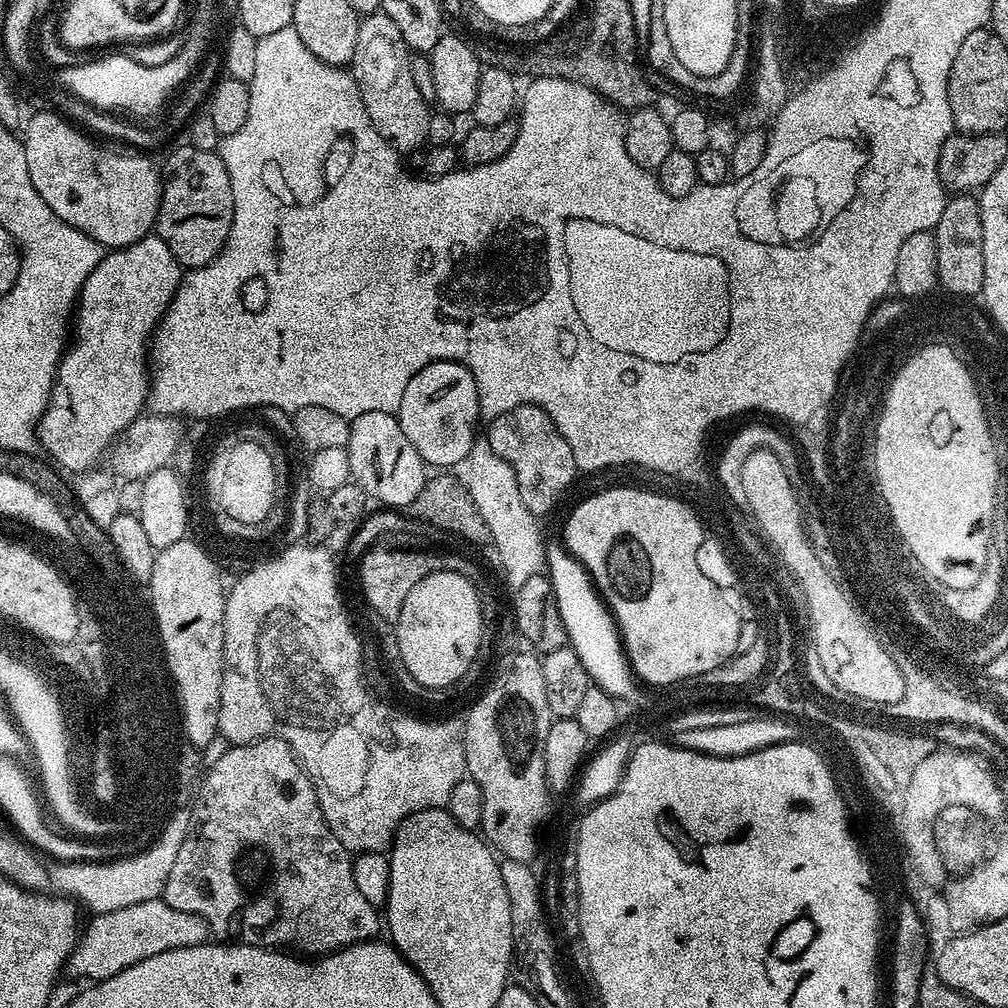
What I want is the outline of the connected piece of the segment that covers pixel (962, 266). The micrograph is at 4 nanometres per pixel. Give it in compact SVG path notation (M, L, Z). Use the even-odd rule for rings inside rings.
M956 194L945 199L942 218L938 218L934 231L938 246L936 279L939 287L953 292L956 296L979 297L984 291L984 275L986 274L979 199L972 194Z

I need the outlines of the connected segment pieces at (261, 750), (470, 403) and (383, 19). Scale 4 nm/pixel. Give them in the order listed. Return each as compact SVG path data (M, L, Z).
M266 736L262 740L252 741L251 744L238 744L225 749L225 752L213 762L212 769L208 773L205 771L199 781L198 791L190 808L188 837L186 842L182 842L182 850L178 850L178 858L174 861L174 867L170 869L170 878L166 878L162 899L170 906L174 906L174 910L186 910L190 914L198 914L208 923L209 933L220 942L253 944L259 948L273 950L283 949L285 947L283 944L289 944L292 947L289 949L297 953L311 954L319 958L328 955L329 952L337 952L339 948L373 939L379 933L376 931L379 928L381 931L382 928L381 913L377 905L366 902L365 896L358 891L352 869L353 853L349 852L346 846L342 846L338 838L334 838L320 809L312 780L300 767L300 761L293 754L292 747L284 740L277 740L275 736Z
M439 360L414 374L402 390L398 419L402 434L410 438L414 450L425 465L436 470L451 469L451 464L463 465L472 445L478 439L476 423L482 420L478 402L478 386L466 365L456 360Z
M383 10L361 19L358 46L354 46L350 71L374 130L378 130L384 140L404 154L419 149L427 141L430 115L429 101L418 94L418 86L414 86L414 77L410 75L411 61L410 49L400 37L398 26L390 22Z

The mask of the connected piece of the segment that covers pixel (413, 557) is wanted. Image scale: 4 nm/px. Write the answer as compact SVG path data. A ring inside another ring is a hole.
M373 546L359 557L360 564L360 592L364 595L364 600L377 612L381 621L395 622L398 614L402 610L402 602L406 602L406 594L435 572L457 572L466 578L476 580L482 585L483 599L488 606L497 607L498 600L493 589L491 580L472 560L467 560L464 556L455 556L452 552L432 552L436 550L409 550L404 546L396 548L380 548L384 546Z

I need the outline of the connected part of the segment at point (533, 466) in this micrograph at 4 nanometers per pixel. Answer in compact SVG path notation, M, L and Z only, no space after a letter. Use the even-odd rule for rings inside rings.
M538 404L514 406L514 410L506 410L506 414L491 417L486 433L488 444L514 470L514 478L518 482L518 494L522 494L522 506L530 510L530 514L543 518L556 503L565 499L574 454L570 450L570 442L558 430L558 426L550 418L550 414Z

